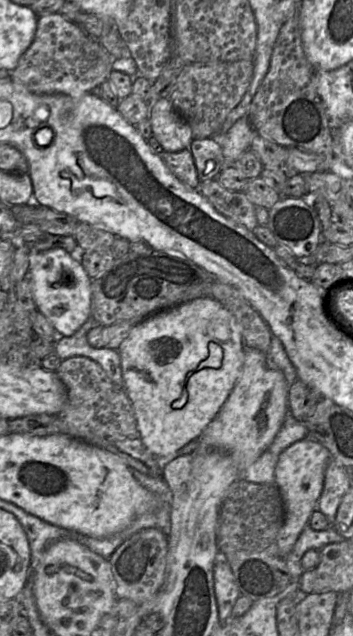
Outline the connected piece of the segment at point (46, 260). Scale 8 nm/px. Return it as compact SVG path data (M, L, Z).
M54 247L40 252L30 270L33 296L39 310L62 336L72 336L92 317L92 279L66 250Z

